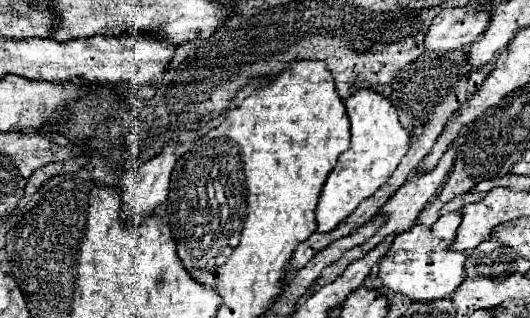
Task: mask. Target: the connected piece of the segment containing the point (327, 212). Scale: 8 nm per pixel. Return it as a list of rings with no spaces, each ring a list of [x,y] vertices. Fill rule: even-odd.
[[[358,89],[346,101],[346,111],[350,117],[350,149],[344,151],[330,171],[322,195],[316,207],[316,223],[320,233],[332,231],[342,219],[346,219],[362,199],[374,195],[394,173],[400,159],[408,151],[408,131],[400,125],[396,107],[382,93],[372,89]]]

